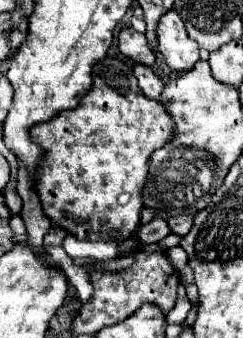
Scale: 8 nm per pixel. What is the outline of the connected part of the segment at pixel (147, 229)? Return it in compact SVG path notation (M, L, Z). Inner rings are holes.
M151 219L149 223L141 225L137 229L137 235L143 243L159 243L161 239L165 239L169 235L169 223L165 219Z

